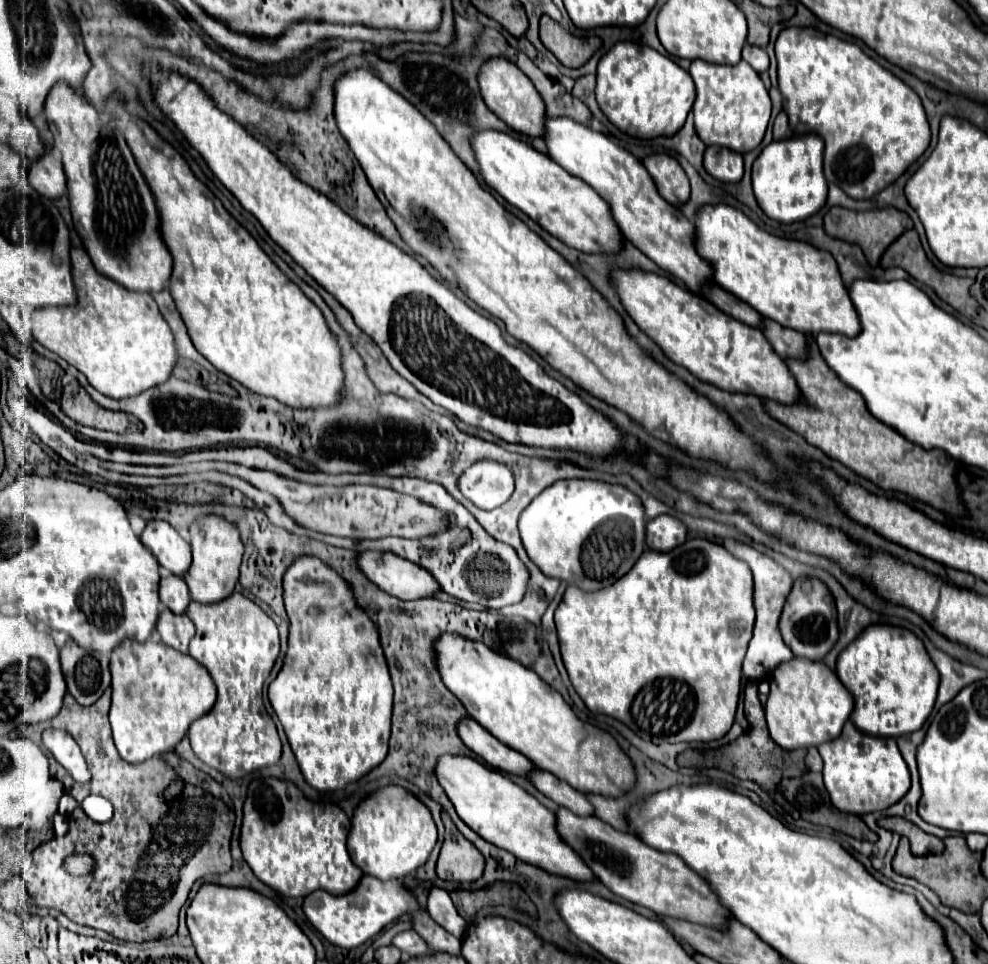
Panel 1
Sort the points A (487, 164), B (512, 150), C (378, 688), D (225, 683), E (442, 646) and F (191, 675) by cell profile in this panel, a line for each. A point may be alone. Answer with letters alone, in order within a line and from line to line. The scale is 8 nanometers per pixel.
A B
C
D
E
F

